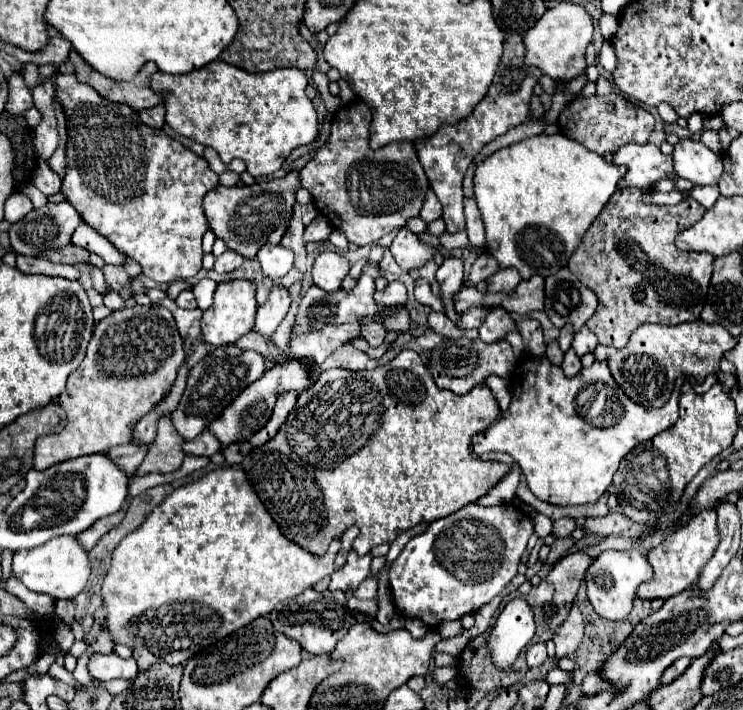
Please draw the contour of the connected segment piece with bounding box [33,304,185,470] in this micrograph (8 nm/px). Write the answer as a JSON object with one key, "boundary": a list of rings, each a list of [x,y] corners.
{"boundary":[[[153,304],[153,306],[135,306],[135,308],[127,306],[121,310],[113,310],[107,318],[95,324],[85,360],[81,362],[79,370],[71,374],[67,382],[67,392],[57,398],[57,402],[67,414],[67,426],[59,434],[47,434],[37,438],[33,468],[45,470],[47,466],[53,466],[55,462],[67,458],[103,452],[103,450],[107,452],[111,446],[131,442],[135,424],[169,394],[183,360],[185,360],[183,340],[167,308]]]}

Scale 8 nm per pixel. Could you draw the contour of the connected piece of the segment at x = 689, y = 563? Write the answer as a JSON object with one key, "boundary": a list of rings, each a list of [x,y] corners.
{"boundary":[[[701,510],[687,526],[679,526],[671,536],[667,536],[657,548],[651,548],[647,554],[649,564],[655,570],[655,576],[649,582],[643,582],[637,588],[637,596],[643,600],[655,600],[655,598],[671,598],[673,594],[679,594],[695,584],[695,578],[699,578],[699,570],[703,570],[705,562],[711,560],[711,554],[715,552],[715,546],[719,544],[719,532],[717,532],[717,510]]]}

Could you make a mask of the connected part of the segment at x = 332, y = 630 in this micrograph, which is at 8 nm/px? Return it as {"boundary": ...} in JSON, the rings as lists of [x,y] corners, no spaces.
{"boundary":[[[307,588],[297,598],[289,598],[285,602],[281,602],[279,606],[275,606],[275,610],[269,614],[269,618],[275,626],[275,630],[297,640],[301,644],[301,648],[307,650],[309,654],[331,652],[337,646],[337,642],[347,634],[351,620],[353,620],[351,610],[347,606],[345,592],[331,592],[331,590],[317,592],[313,588]]]}

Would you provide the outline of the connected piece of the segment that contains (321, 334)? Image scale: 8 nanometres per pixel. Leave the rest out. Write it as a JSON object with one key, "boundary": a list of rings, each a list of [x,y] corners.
{"boundary":[[[325,324],[321,330],[309,330],[297,334],[291,330],[287,340],[287,354],[297,358],[311,358],[317,364],[323,364],[323,360],[345,340],[351,340],[359,334],[359,324]]]}

